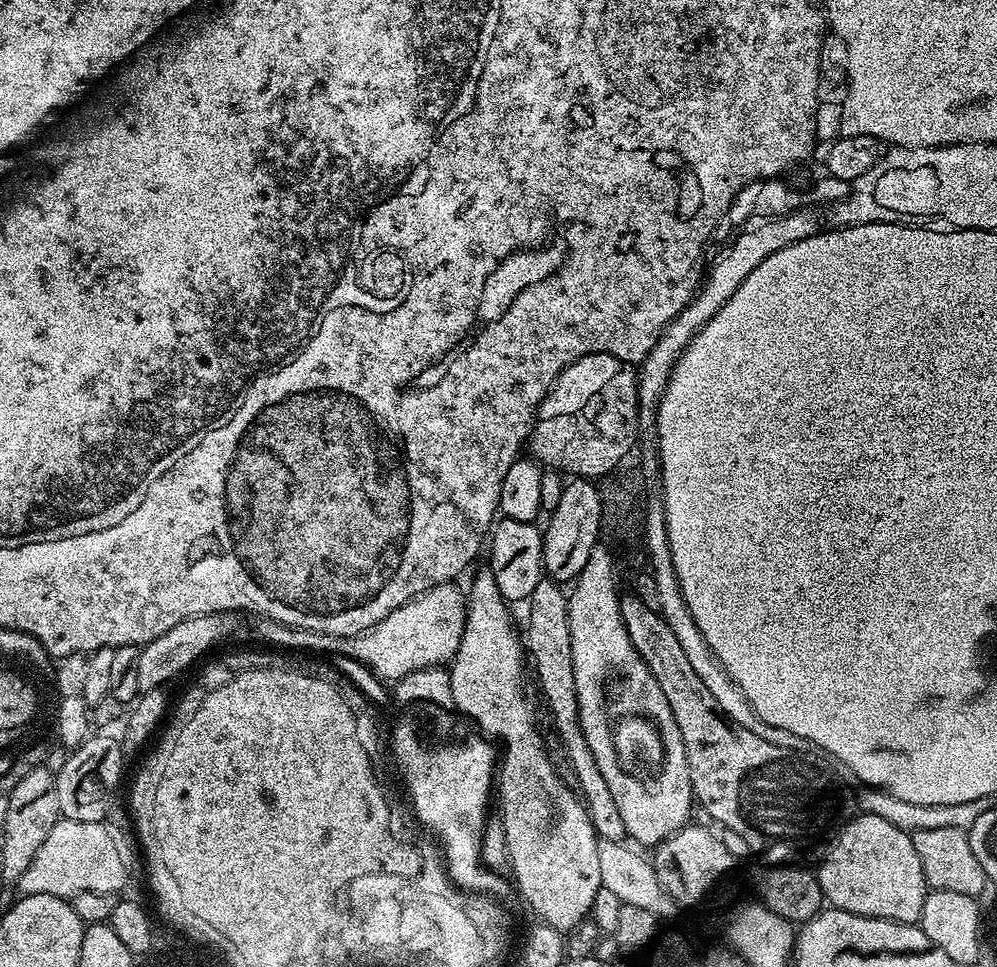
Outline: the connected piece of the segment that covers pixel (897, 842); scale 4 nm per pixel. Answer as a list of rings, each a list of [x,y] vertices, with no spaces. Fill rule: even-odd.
[[[867,814],[849,819],[840,829],[834,843],[819,861],[818,875],[825,901],[831,907],[841,908],[859,916],[873,916],[879,920],[897,920],[899,924],[916,924],[919,921],[930,891],[911,835],[898,826],[890,826],[886,818]]]

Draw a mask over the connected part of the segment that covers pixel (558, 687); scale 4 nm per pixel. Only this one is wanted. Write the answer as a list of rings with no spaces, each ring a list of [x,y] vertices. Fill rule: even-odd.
[[[541,578],[529,596],[527,606],[528,618],[524,629],[524,644],[527,648],[531,663],[536,664],[536,674],[556,730],[566,748],[570,764],[578,778],[579,791],[585,807],[589,810],[592,824],[596,827],[597,835],[608,841],[623,843],[627,839],[625,823],[622,814],[615,805],[614,796],[610,792],[606,780],[602,776],[598,764],[594,761],[582,734],[580,719],[578,718],[577,691],[574,688],[573,651],[570,647],[570,632],[568,618],[567,593],[560,590],[557,581]]]

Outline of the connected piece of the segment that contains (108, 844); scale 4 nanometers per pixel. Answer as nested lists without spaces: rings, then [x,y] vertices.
[[[61,819],[50,830],[46,842],[34,854],[26,874],[18,881],[23,895],[50,894],[71,898],[83,892],[119,893],[128,880],[128,852],[104,822],[78,822]]]

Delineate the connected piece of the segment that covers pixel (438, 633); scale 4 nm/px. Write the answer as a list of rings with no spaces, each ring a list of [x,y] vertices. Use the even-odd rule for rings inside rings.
[[[449,582],[431,588],[423,595],[404,603],[398,610],[392,611],[382,622],[376,624],[373,628],[368,628],[359,636],[334,636],[335,647],[331,653],[333,655],[342,654],[348,658],[361,661],[378,678],[386,682],[401,680],[406,674],[417,672],[420,669],[441,667],[449,663],[461,644],[467,617],[465,595],[456,586],[455,583]]]

